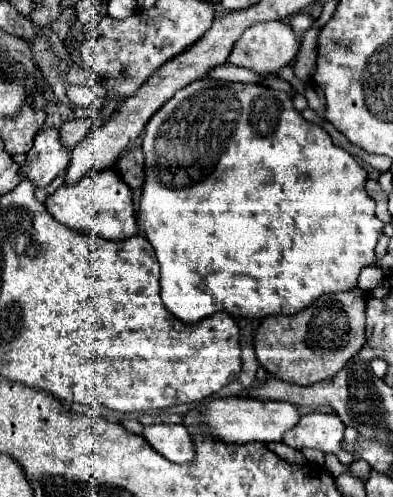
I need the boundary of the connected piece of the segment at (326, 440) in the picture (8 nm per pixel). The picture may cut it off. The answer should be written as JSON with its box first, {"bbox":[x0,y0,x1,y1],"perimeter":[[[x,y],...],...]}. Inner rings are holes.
{"bbox":[281,412,355,466],"perimeter":[[[313,412],[303,416],[289,432],[285,432],[281,442],[295,450],[317,448],[321,452],[333,452],[343,464],[349,466],[355,458],[343,452],[339,446],[343,432],[345,432],[345,426],[337,414]]]}

